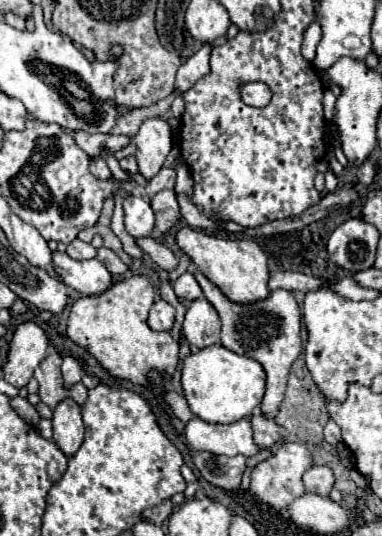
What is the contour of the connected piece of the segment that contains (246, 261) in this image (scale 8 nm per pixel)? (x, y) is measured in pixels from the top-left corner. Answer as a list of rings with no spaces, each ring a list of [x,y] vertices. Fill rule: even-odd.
[[[183,227],[177,233],[177,243],[193,261],[193,265],[211,281],[215,283],[223,295],[241,305],[249,305],[269,297],[269,269],[267,269],[267,255],[253,239],[225,239],[213,237],[205,231],[197,231],[191,227]]]

